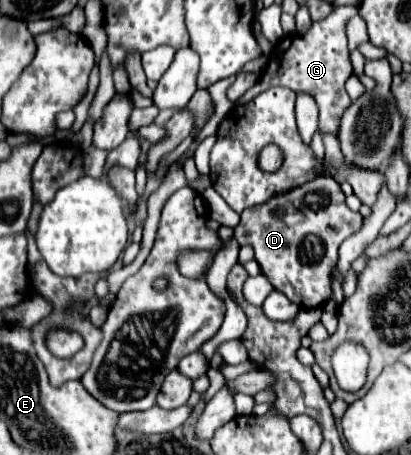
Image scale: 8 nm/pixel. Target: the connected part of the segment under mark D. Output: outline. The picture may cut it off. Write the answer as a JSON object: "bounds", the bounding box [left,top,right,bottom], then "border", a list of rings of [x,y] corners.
{"bounds":[234,177,364,309],"border":[[[318,177],[288,191],[284,201],[272,201],[266,211],[252,209],[250,213],[246,209],[240,217],[240,225],[234,229],[236,241],[254,249],[260,269],[274,289],[282,289],[302,309],[322,307],[326,303],[332,291],[330,275],[338,261],[338,247],[364,225],[364,217],[348,209],[340,183],[332,177]]]}

